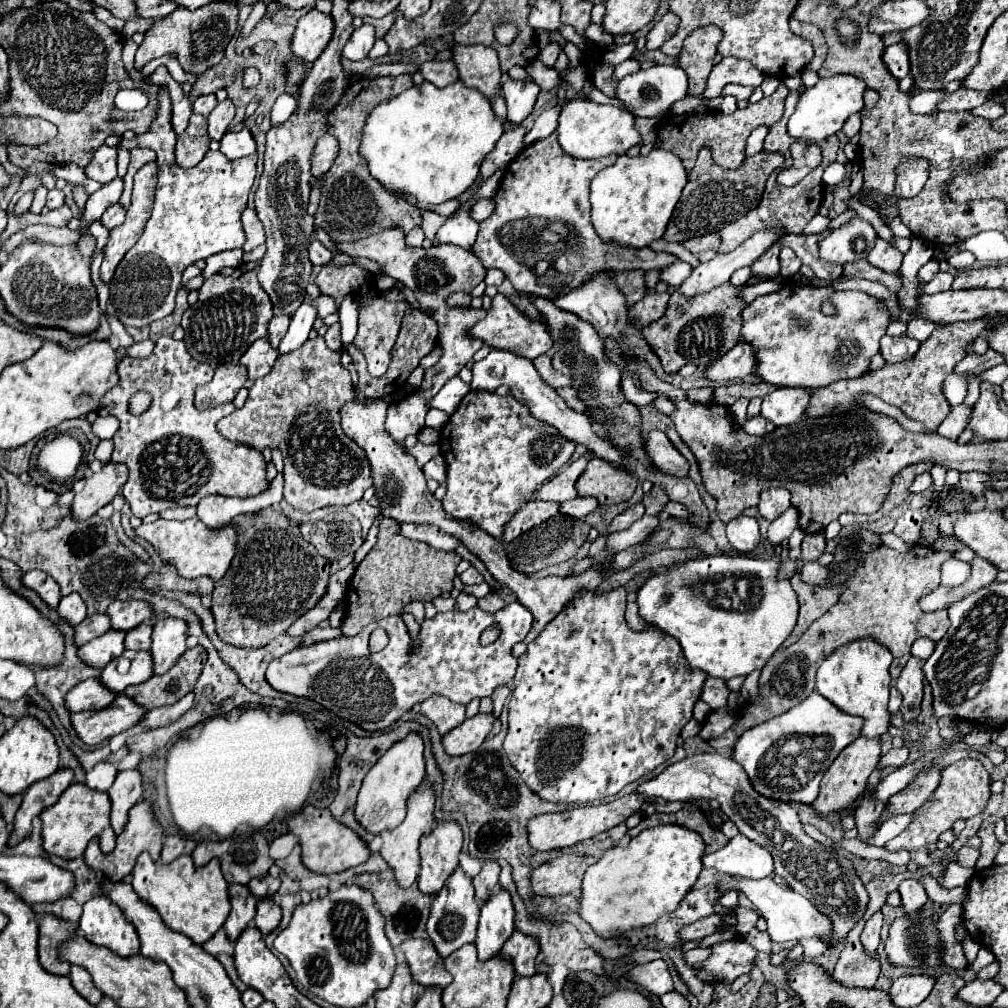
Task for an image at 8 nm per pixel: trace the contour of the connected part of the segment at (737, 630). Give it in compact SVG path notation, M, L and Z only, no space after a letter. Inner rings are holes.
M728 555L674 565L668 573L648 579L638 591L640 617L676 637L692 667L726 681L736 675L746 677L766 665L796 625L798 595L788 579L778 577L778 567L780 561L776 557L762 561ZM716 575L746 581L746 589L738 587L738 599L732 599L732 607L714 607L704 597L702 587ZM664 595L668 595L668 599L664 599Z

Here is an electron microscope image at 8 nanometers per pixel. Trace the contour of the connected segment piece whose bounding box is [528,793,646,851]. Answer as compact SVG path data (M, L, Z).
M630 793L630 795L618 797L610 803L602 803L602 805L584 805L584 807L574 807L574 809L568 809L562 813L538 815L538 817L530 819L530 823L528 823L530 845L538 851L550 851L550 849L562 849L562 847L576 845L580 841L592 839L592 837L624 823L628 817L638 813L644 803L646 803L646 797L638 797L638 793Z

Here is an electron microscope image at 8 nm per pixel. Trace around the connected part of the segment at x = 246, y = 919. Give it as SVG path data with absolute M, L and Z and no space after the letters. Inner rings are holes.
M228 885L228 893L232 897L232 909L224 923L224 931L232 941L236 941L238 935L252 923L258 899L250 893L248 885Z

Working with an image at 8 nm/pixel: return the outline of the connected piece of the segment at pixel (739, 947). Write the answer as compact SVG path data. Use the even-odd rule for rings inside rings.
M740 937L718 943L712 947L712 955L700 965L698 977L708 983L712 981L732 983L736 977L750 971L754 957L756 949L746 945Z

